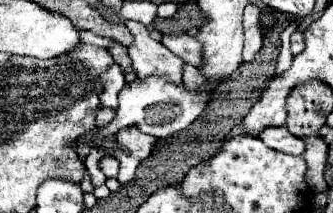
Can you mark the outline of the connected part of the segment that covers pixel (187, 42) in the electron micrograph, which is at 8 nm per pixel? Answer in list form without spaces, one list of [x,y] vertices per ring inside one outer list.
[[[185,33],[183,35],[161,35],[161,43],[169,51],[177,53],[185,63],[195,65],[195,67],[201,65],[201,61],[199,61],[199,41],[195,41],[195,37],[185,35]]]

